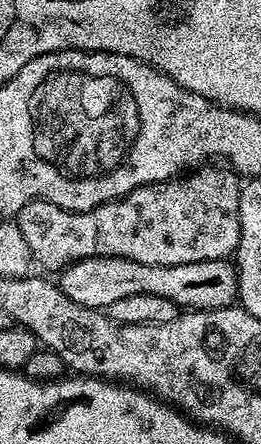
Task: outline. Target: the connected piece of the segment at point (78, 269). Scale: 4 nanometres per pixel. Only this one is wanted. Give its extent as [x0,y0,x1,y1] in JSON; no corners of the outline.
[58,258,237,311]

